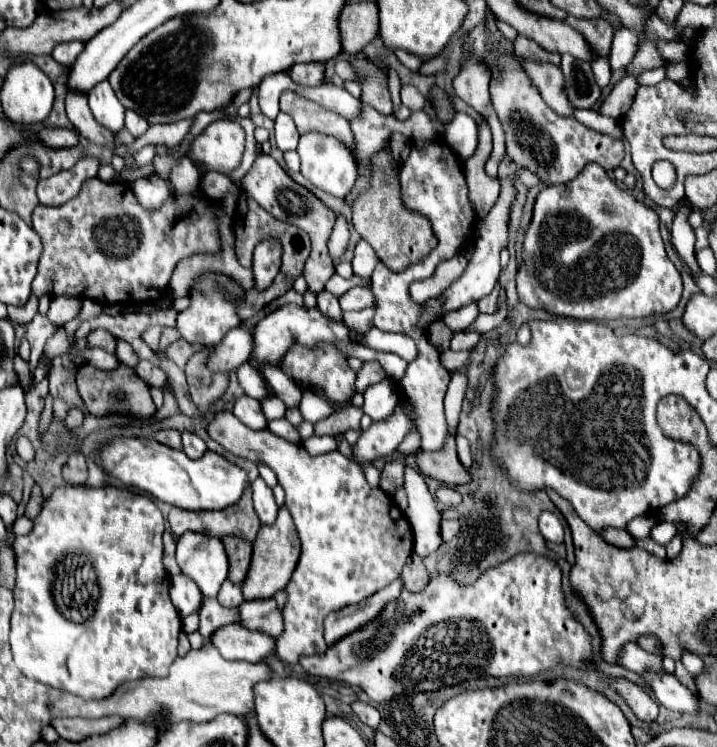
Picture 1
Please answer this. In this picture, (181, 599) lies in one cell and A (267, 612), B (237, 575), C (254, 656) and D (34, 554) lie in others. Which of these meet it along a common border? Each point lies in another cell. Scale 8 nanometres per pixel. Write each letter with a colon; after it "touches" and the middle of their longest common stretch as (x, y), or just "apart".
A: apart
B: apart
C: apart
D: touches (171, 599)

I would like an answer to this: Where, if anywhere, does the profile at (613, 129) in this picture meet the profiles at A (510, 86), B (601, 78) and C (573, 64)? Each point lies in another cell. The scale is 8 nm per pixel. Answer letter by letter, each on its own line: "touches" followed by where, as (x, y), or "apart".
A: touches (595, 129)
B: apart
C: touches (584, 108)

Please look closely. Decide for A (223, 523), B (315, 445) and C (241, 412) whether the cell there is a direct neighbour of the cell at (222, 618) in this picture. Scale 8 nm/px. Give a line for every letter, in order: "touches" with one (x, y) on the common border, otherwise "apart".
A: apart
B: apart
C: apart

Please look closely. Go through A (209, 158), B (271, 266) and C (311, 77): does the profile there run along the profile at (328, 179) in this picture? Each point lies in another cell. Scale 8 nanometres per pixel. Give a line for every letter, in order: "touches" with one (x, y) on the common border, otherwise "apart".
A: apart
B: apart
C: apart

